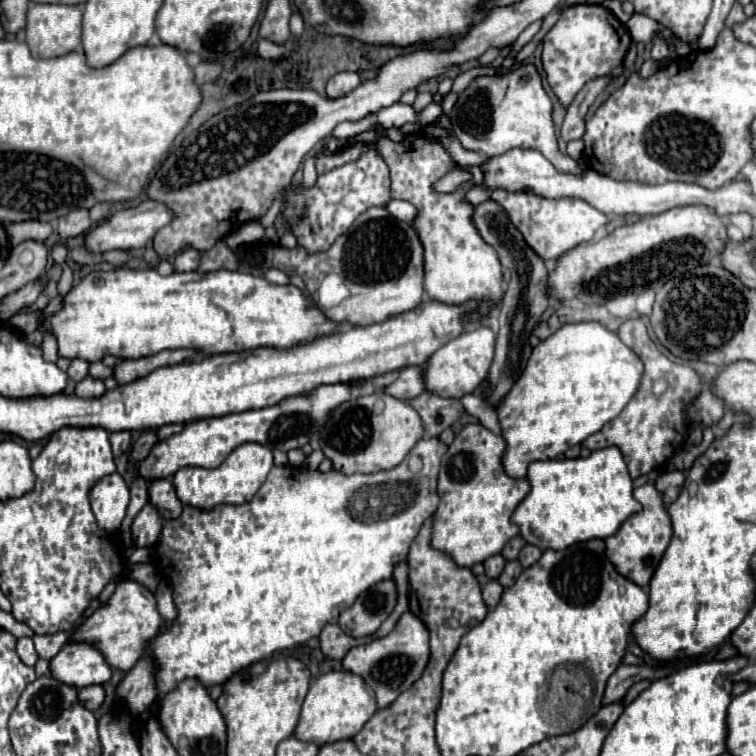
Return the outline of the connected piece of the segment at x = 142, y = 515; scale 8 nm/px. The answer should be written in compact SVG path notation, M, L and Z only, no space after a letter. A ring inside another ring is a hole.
M152 502L144 504L132 522L132 536L136 546L152 546L158 542L162 532L162 518Z

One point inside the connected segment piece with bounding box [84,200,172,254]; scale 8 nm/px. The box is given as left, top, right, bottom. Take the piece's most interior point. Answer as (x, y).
(131, 228)

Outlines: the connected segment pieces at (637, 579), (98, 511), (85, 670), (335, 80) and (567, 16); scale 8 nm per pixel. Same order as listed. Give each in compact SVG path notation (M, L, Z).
M652 486L652 496L648 492L638 494L638 500L642 500L644 510L638 514L632 514L610 538L606 538L606 556L610 558L610 562L614 562L614 568L618 570L618 574L622 574L624 578L630 578L630 582L638 584L640 588L648 588L654 570L658 568L658 562L662 560L664 550L670 544L672 538L672 524L670 524L670 516L664 510L662 498L658 494L658 490Z
M114 472L100 478L90 490L92 512L98 520L98 526L104 530L116 530L126 514L130 502L130 492L124 478Z
M68 642L50 660L52 676L60 682L84 688L90 684L104 684L112 676L112 668L102 652L90 642Z
M338 72L328 80L326 86L326 96L328 98L340 98L352 92L360 84L360 78L356 72Z
M576 4L566 8L560 20L552 26L552 30L544 36L542 42L544 70L548 76L548 84L556 92L558 100L564 106L568 106L588 80L594 80L604 74L610 74L612 78L622 74L624 70L622 62L630 42L632 40L628 28L624 26L622 32L618 18L610 10L602 8L600 4Z

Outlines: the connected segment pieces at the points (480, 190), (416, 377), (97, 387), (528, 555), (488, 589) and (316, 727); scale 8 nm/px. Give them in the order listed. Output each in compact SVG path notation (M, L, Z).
M480 184L480 186L474 186L474 188L466 194L466 200L468 200L470 204L478 206L478 202L484 202L488 196L490 196L488 186L486 186L486 184Z
M408 366L400 372L398 380L390 388L386 388L384 392L398 398L398 400L410 400L410 398L416 398L418 394L422 394L424 390L426 390L424 368Z
M86 376L76 384L76 396L80 398L100 398L106 392L106 386L102 380Z
M526 544L524 548L522 548L522 552L520 552L520 564L524 566L524 568L530 568L534 562L538 562L538 558L542 556L542 550L538 548L538 546L532 546L532 544Z
M490 580L490 582L484 586L482 594L484 594L484 602L486 602L488 610L494 610L494 606L498 606L498 602L500 602L500 598L502 598L502 592L504 592L504 588L502 588L502 584L500 584L498 580Z
M348 670L326 672L314 682L314 686L310 686L306 700L302 704L300 722L296 726L294 736L298 740L316 742L320 746L336 742L336 740L352 738L372 718L376 708L378 706L376 706L374 690L364 682L364 678L358 678L356 674L350 674Z

